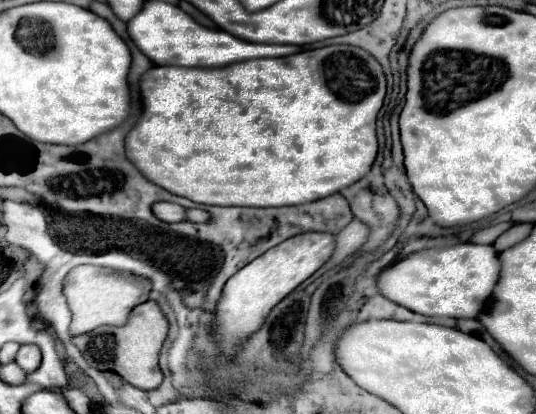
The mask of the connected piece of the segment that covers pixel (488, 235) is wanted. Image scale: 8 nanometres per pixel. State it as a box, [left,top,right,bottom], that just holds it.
[470,221,512,243]

